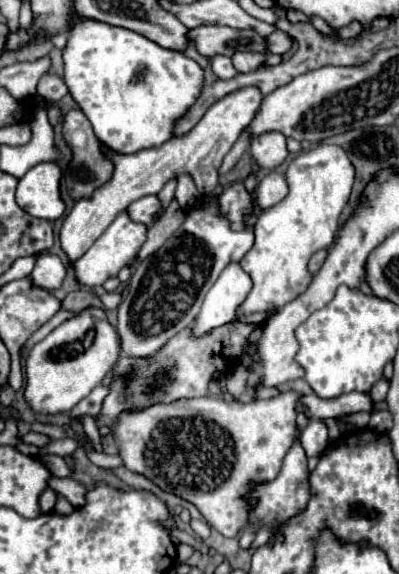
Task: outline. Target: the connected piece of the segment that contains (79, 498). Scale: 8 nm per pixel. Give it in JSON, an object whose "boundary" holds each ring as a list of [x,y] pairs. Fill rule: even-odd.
{"boundary":[[[53,476],[49,480],[48,486],[64,496],[75,508],[85,504],[85,493],[87,493],[88,489],[74,479],[62,479]]]}

